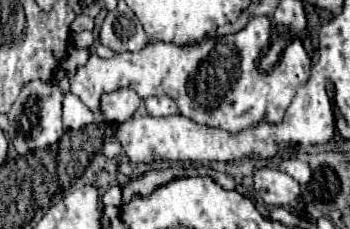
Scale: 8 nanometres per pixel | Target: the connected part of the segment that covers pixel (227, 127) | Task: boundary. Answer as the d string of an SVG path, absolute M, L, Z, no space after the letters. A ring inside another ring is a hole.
M252 17L242 31L208 39L202 45L178 47L156 41L148 43L142 51L118 53L112 59L100 59L92 53L88 63L70 75L70 91L78 95L94 113L100 111L98 101L102 93L132 87L142 99L152 95L168 95L176 101L182 115L202 125L220 127L228 133L238 133L258 121L280 123L284 111L296 95L296 87L310 75L310 57L306 55L302 41L292 39L280 61L270 71L262 73L256 63L270 43L270 25L270 17Z

